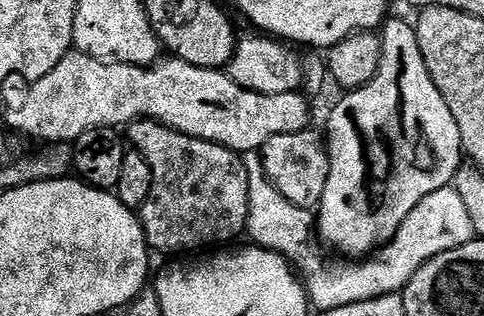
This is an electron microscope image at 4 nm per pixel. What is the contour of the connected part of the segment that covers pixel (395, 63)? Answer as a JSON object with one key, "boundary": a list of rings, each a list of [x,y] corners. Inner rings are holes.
{"boundary":[[[388,18],[381,28],[381,38],[381,65],[373,81],[346,92],[327,119],[329,181],[325,181],[325,193],[317,208],[317,235],[328,248],[337,247],[349,257],[367,257],[385,246],[425,197],[454,184],[457,169],[465,159],[461,129],[457,129],[445,97],[437,93],[429,69],[425,69],[414,26],[403,19]]]}

